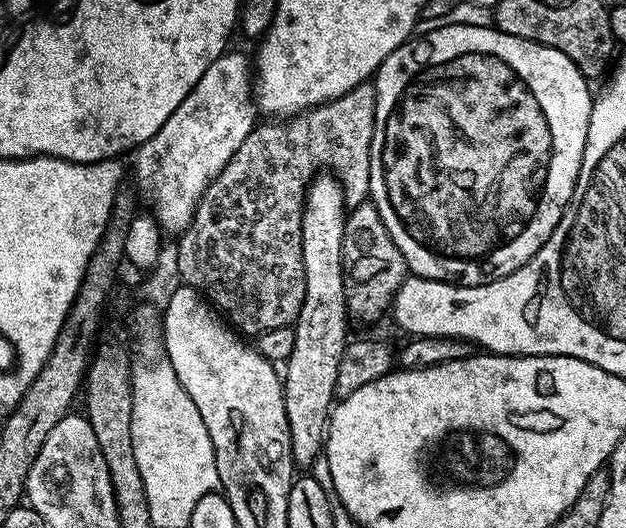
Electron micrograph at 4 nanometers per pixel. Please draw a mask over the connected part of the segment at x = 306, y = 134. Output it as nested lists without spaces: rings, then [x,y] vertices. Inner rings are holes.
[[[368,82],[353,86],[353,90],[341,94],[341,98],[318,104],[316,108],[309,108],[296,116],[279,118],[274,122],[256,123],[255,128],[245,138],[245,142],[237,146],[237,154],[229,158],[221,174],[217,174],[217,178],[213,178],[213,182],[205,190],[203,196],[207,200],[215,198],[217,194],[223,194],[227,200],[249,196],[253,196],[253,200],[257,198],[257,224],[245,224],[245,234],[249,232],[249,236],[245,236],[245,250],[249,252],[251,258],[255,258],[255,272],[259,270],[259,280],[257,284],[253,284],[253,278],[247,282],[249,286],[243,288],[243,306],[235,306],[235,317],[230,323],[240,333],[255,338],[261,332],[294,325],[301,310],[301,302],[305,302],[305,266],[301,238],[303,206],[307,198],[306,187],[324,170],[330,170],[335,179],[343,185],[343,198],[348,205],[364,203],[370,197],[369,166],[376,110],[375,86],[374,83]]]

